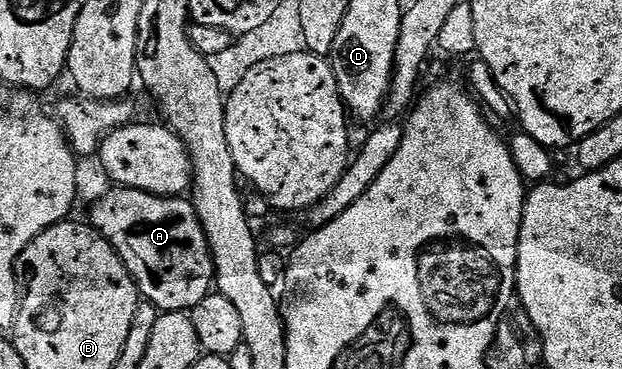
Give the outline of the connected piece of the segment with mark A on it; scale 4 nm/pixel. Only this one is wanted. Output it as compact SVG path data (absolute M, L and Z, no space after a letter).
M112 187L112 192L107 192L95 205L91 208L91 217L89 223L96 232L100 232L103 237L115 248L115 253L123 259L123 265L129 270L129 274L133 278L133 282L139 288L139 295L144 300L159 309L160 313L165 312L185 312L190 313L191 309L197 307L205 297L212 295L213 285L215 283L215 260L211 256L211 247L207 241L205 230L201 226L201 222L195 213L195 206L190 199L183 196L158 196L157 194L149 194L145 190L137 190L136 188Z

